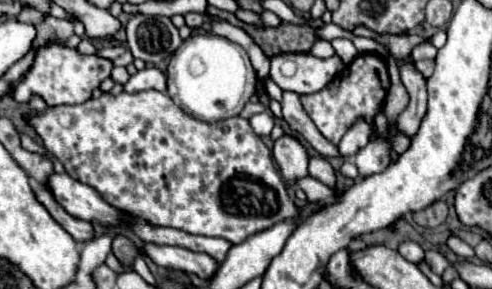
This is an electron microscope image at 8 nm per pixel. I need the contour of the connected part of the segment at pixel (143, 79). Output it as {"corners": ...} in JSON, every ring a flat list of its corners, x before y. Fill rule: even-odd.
{"corners":[[146,67,138,73,134,73,128,83,124,83,124,91,126,93,138,93,138,91,146,91,146,89,156,89,156,91,164,91,166,83,164,83,164,73,158,67]]}

